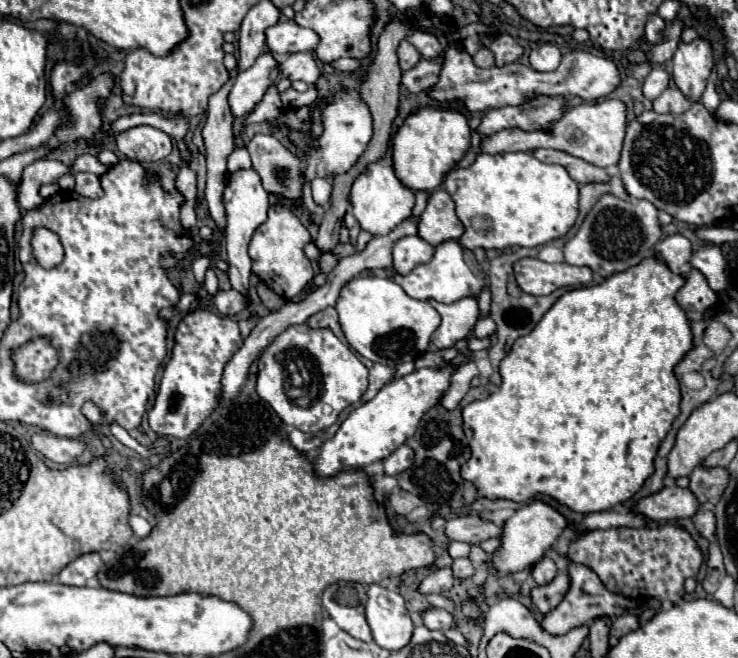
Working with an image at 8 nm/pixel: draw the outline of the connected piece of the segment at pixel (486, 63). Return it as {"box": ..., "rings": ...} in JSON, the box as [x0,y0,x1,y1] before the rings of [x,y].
{"box":[474,47,494,67],"rings":[[[488,47],[478,49],[474,55],[474,65],[476,67],[492,67],[494,65],[494,53]]]}

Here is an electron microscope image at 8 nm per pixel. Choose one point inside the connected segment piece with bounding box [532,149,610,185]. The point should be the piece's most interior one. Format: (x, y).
(582, 172)

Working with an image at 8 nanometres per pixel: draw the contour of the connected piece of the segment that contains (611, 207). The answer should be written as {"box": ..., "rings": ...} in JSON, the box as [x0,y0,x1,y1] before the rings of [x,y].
{"box":[564,195,662,277],"rings":[[[604,195],[588,213],[578,233],[564,245],[564,261],[570,265],[586,265],[600,277],[610,277],[616,271],[624,271],[648,255],[660,241],[662,231],[658,223],[658,209],[642,201],[622,201],[614,195]]]}

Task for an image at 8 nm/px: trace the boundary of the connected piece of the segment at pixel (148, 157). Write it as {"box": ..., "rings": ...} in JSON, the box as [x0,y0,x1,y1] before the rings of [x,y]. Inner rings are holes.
{"box":[116,125,172,163],"rings":[[[142,125],[132,127],[116,135],[118,151],[128,159],[136,159],[140,163],[152,163],[168,157],[172,153],[172,139],[162,129]]]}

